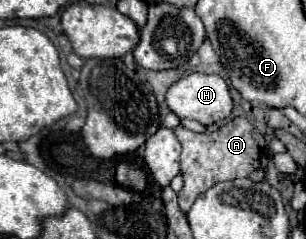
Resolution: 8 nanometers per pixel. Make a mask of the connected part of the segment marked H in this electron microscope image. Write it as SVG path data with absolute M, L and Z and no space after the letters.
M188 74L168 88L166 104L180 118L198 120L204 126L226 120L232 114L232 96L226 80L218 74Z

